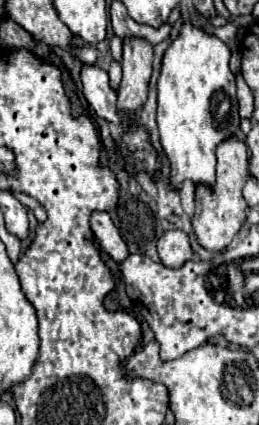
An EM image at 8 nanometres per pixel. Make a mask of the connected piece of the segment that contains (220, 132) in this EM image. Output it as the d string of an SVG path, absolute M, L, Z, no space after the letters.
M190 21L182 23L178 37L162 57L158 77L158 129L164 153L172 163L172 187L176 189L184 179L212 185L216 175L216 145L240 131L236 81L228 61L228 45Z

